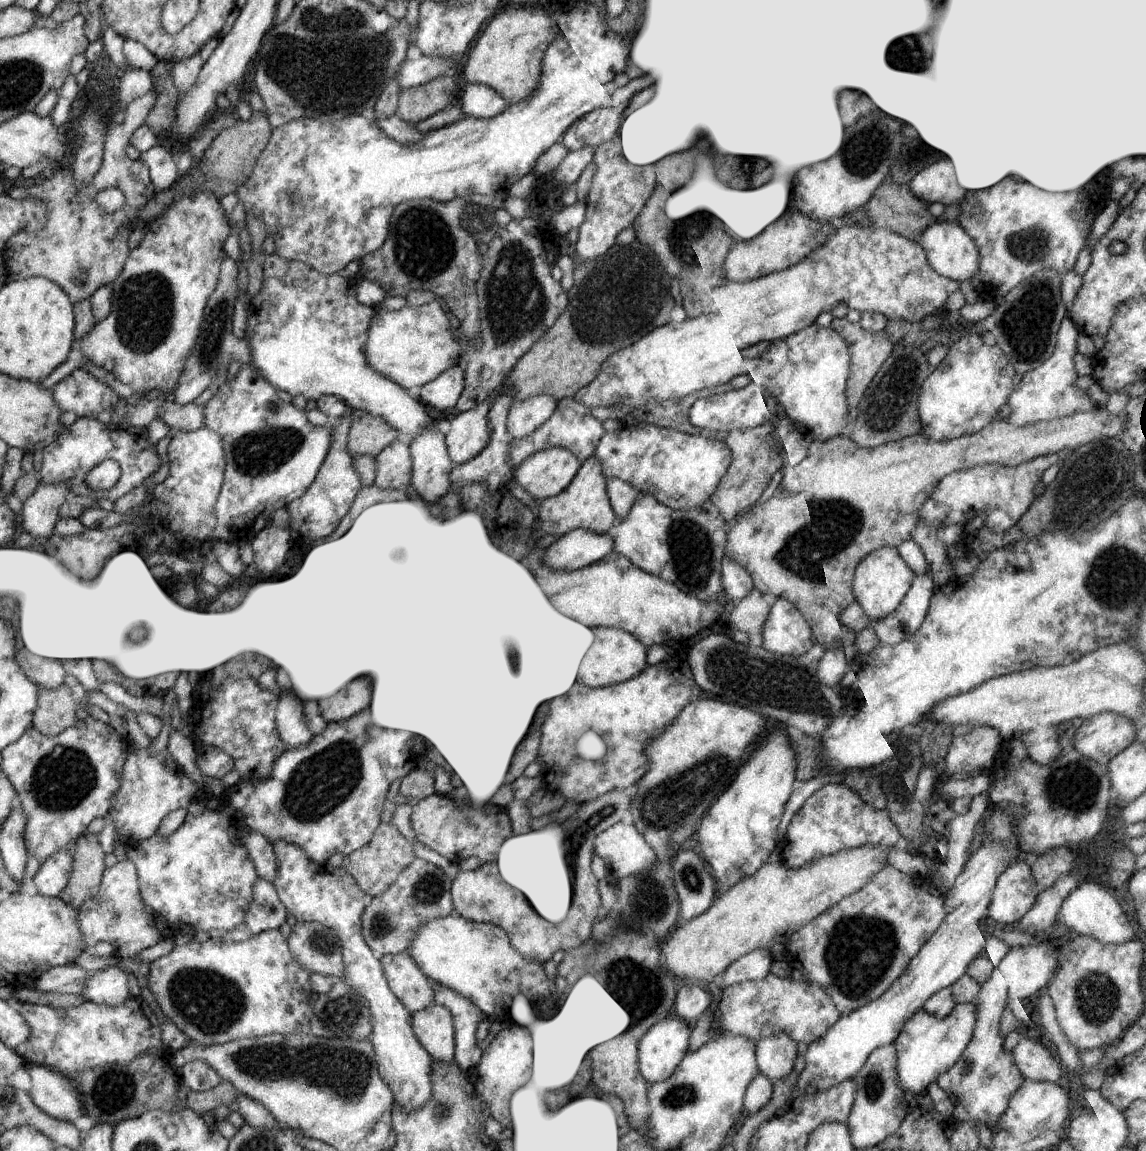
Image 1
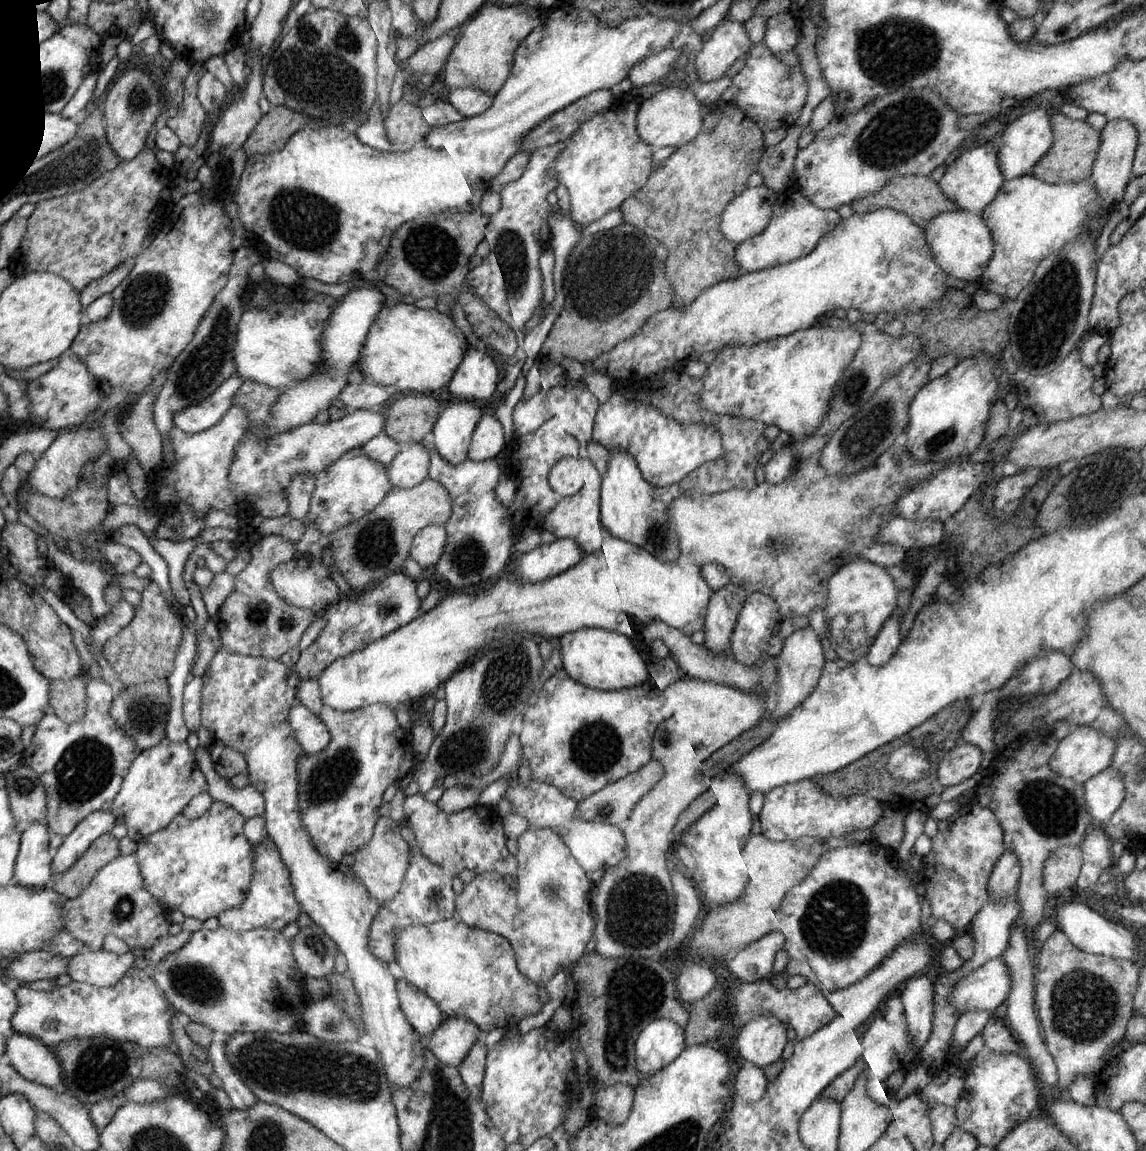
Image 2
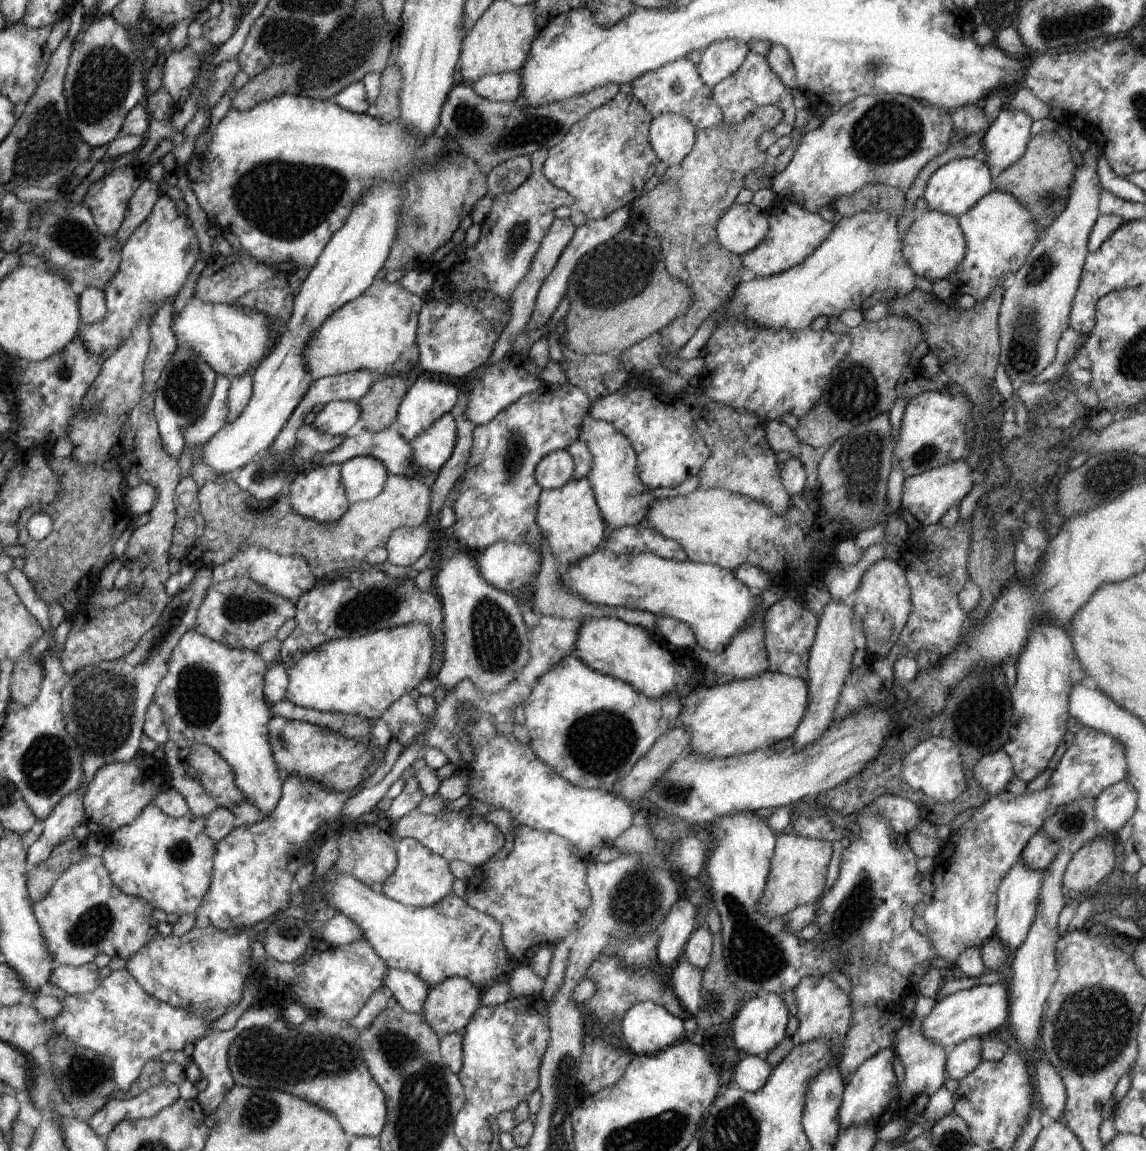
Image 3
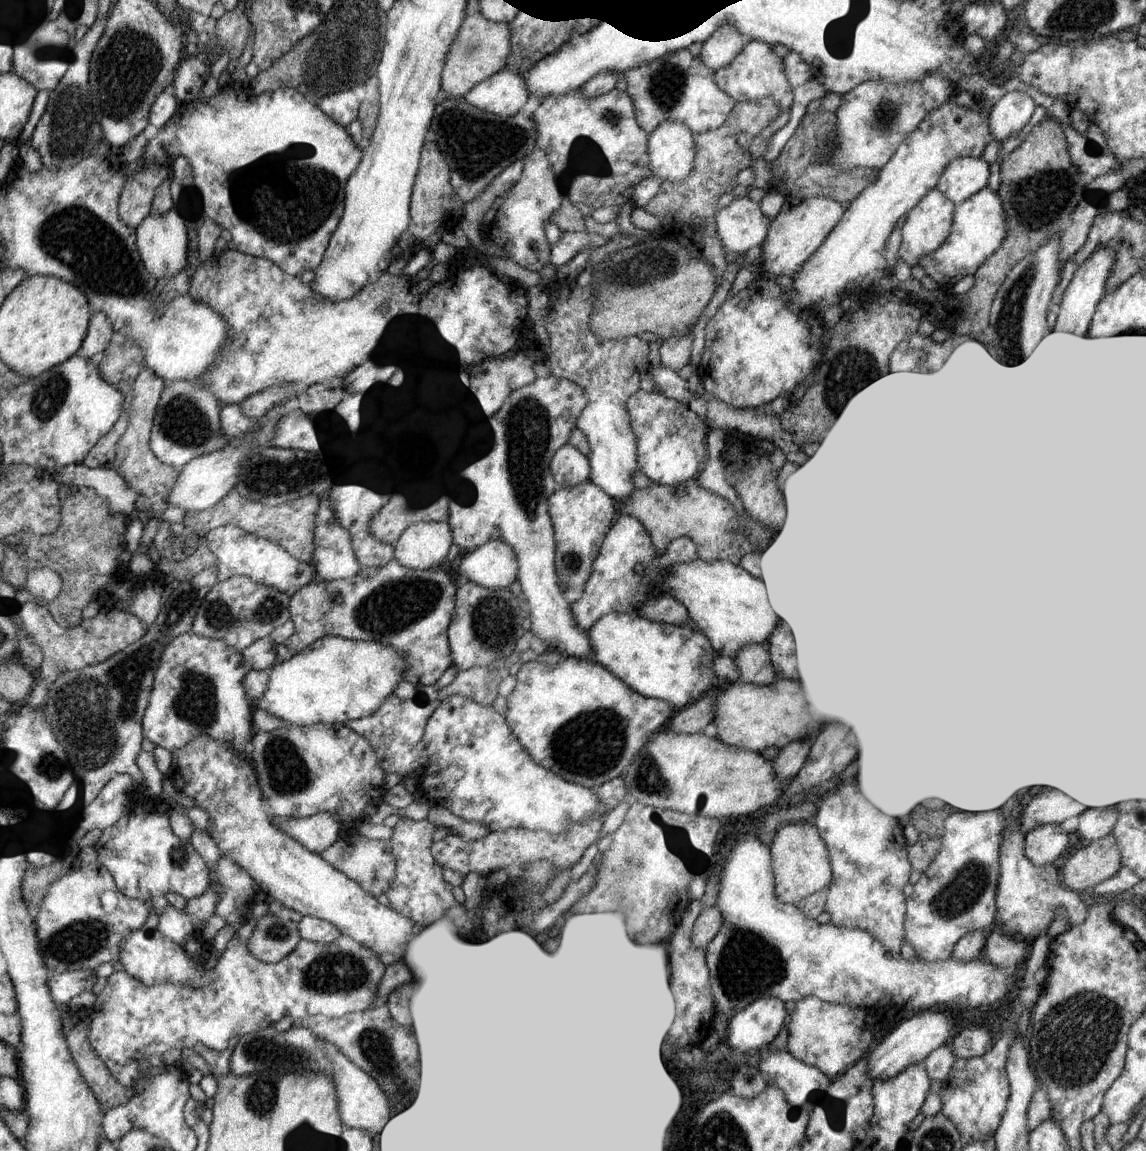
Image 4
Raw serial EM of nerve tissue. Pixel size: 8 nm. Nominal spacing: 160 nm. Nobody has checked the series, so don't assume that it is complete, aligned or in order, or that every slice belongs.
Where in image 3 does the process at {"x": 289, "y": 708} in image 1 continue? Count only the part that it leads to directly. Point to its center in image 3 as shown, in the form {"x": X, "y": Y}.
{"x": 341, "y": 764}

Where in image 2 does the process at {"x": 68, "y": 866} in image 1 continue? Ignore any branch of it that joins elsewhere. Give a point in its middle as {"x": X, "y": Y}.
{"x": 75, "y": 846}

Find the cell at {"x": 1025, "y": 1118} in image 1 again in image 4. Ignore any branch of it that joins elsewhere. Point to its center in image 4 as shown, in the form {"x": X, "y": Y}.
{"x": 975, "y": 1098}

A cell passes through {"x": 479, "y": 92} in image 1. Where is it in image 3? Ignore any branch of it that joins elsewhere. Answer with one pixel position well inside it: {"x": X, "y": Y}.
{"x": 502, "y": 88}

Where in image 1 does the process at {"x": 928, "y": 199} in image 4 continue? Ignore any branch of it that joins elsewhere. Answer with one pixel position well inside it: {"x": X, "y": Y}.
{"x": 952, "y": 253}

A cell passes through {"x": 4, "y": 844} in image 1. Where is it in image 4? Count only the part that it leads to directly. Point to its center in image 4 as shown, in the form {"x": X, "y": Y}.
{"x": 63, "y": 1140}

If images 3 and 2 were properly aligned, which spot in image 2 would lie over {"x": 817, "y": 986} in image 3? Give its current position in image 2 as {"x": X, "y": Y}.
{"x": 814, "y": 993}

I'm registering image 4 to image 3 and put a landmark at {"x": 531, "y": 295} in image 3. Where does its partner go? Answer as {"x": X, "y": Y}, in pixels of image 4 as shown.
{"x": 535, "y": 295}

